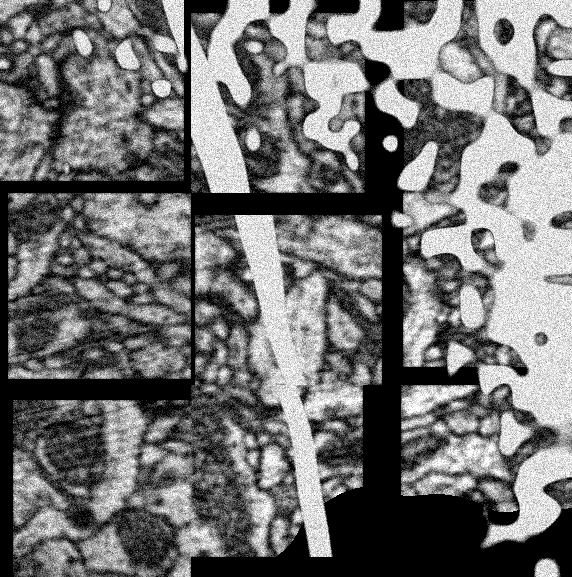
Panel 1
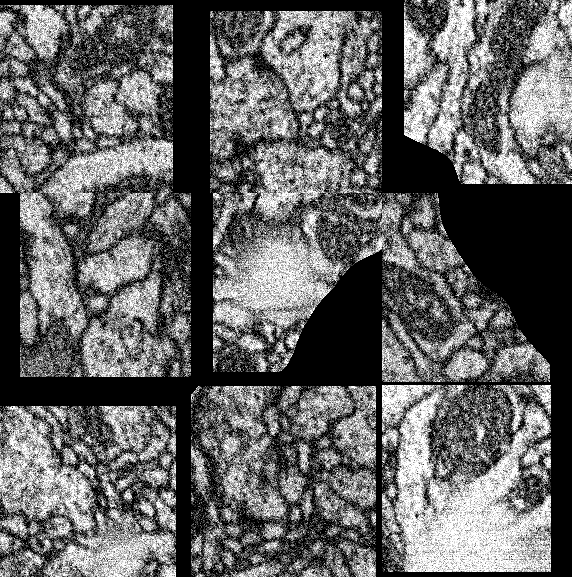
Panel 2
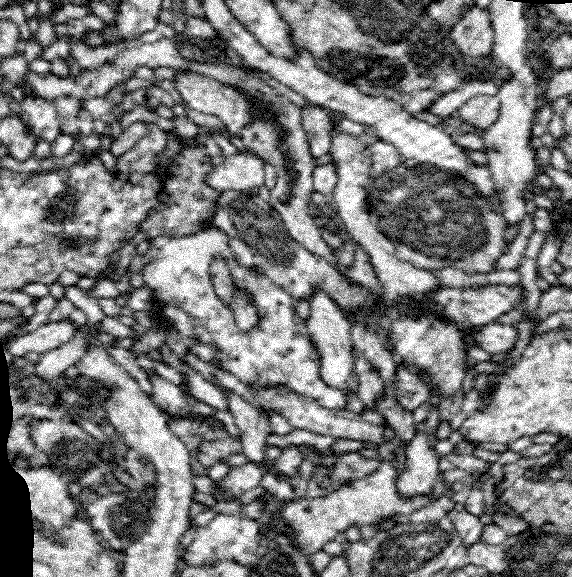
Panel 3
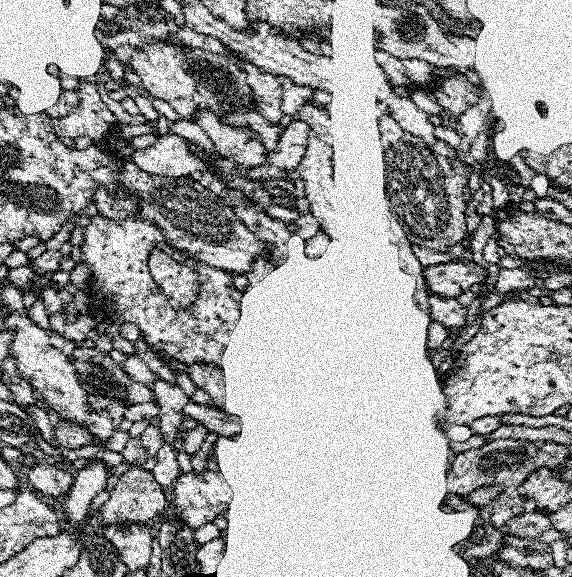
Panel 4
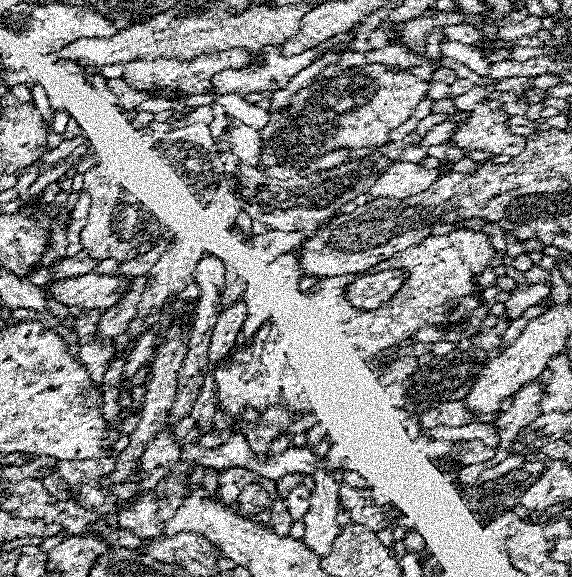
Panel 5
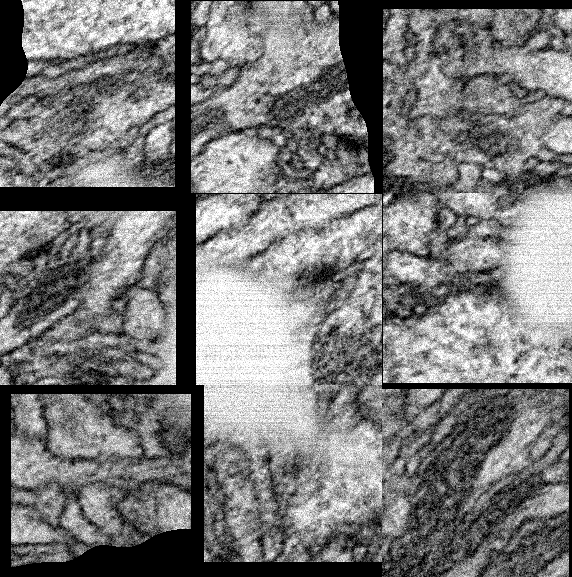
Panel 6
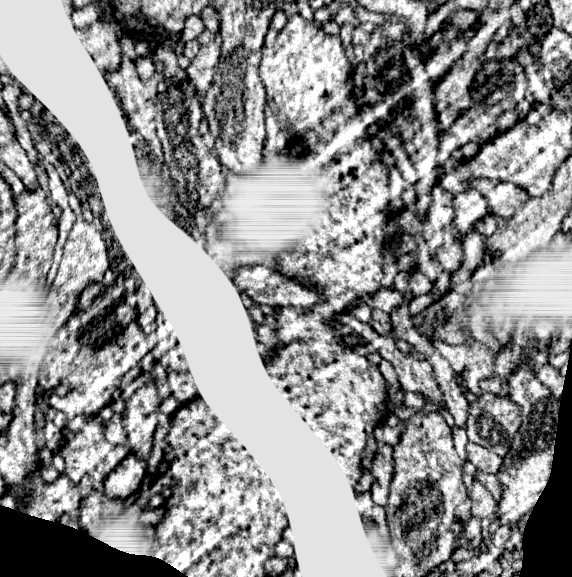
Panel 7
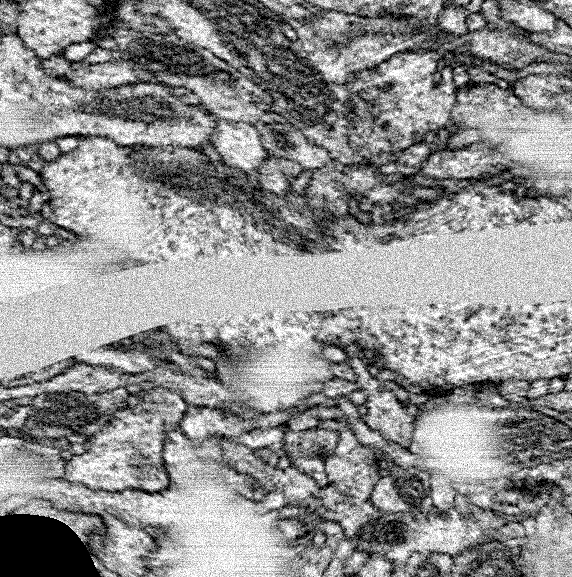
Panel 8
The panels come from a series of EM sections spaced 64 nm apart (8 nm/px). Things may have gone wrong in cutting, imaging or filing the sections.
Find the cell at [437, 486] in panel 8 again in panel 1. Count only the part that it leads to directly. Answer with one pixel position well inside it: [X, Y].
[491, 425]

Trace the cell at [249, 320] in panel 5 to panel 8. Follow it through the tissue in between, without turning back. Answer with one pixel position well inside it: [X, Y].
[237, 141]

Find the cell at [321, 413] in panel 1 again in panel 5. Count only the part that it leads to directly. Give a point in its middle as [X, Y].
[282, 562]

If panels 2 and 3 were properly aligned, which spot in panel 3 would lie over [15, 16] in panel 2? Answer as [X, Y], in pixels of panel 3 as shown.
[346, 494]

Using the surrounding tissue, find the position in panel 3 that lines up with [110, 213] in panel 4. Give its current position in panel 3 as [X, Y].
[169, 236]

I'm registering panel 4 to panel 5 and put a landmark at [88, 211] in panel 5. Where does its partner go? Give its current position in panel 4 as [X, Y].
[465, 200]

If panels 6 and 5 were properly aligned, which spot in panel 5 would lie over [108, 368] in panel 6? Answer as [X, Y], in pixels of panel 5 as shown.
[467, 457]

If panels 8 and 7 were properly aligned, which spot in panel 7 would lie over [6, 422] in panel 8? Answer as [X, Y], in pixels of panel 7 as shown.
[525, 36]

